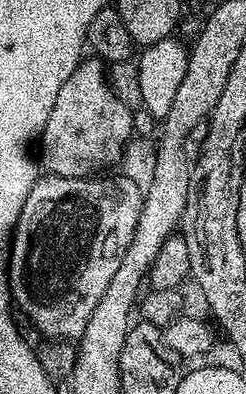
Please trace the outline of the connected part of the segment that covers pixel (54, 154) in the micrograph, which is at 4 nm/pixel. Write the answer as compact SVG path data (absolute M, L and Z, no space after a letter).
M95 57L85 58L74 69L74 73L66 77L66 85L58 89L54 109L50 109L50 117L38 136L41 155L39 158L42 160L43 170L53 175L83 179L107 172L104 171L107 167L115 168L121 162L124 147L133 138L132 117L134 117L134 111L124 105L113 91L105 64Z

